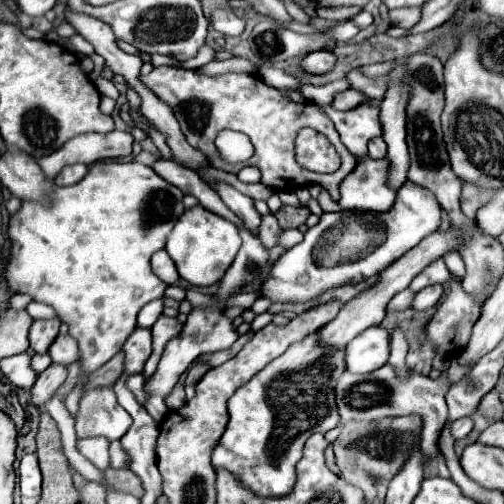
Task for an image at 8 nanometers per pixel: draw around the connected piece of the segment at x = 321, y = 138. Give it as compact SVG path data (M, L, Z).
M301 128L295 138L295 158L299 166L309 168L313 172L335 172L341 164L335 146L325 138L325 134L317 134L313 128Z

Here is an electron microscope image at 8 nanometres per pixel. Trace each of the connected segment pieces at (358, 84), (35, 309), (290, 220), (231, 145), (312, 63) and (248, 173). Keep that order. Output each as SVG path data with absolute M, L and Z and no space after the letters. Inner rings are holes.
M359 68L359 70L351 70L347 74L347 78L351 80L353 88L361 90L369 98L373 98L373 100L385 98L385 90L389 86L389 74L383 74L381 78L365 78L365 74L361 74L361 68Z
M31 302L31 304L27 306L27 312L31 314L31 318L33 319L51 320L51 318L57 318L57 314L53 312L51 306L39 304L39 302Z
M281 206L281 210L275 214L279 220L281 228L297 228L301 224L305 224L307 216L309 216L309 208L293 208L293 206Z
M223 130L219 132L217 140L215 140L221 156L227 160L227 162L243 162L247 160L251 154L253 154L253 144L251 140L241 134L241 132L233 132L233 130Z
M323 49L307 54L305 62L301 62L301 68L309 74L321 76L331 72L335 64L337 64L337 56L331 50Z
M247 166L239 171L237 177L245 183L257 183L260 181L261 173L256 167Z

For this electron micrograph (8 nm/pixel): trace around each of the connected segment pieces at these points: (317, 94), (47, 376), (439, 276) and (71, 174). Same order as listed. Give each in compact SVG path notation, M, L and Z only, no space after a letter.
M341 78L337 82L331 82L331 84L325 84L325 86L311 86L311 84L303 84L301 86L301 94L305 100L309 102L315 102L319 106L331 106L335 94L343 92L349 88L349 80L347 78Z
M51 364L45 372L39 374L37 382L31 388L31 400L35 404L35 408L43 408L45 402L49 402L55 394L55 390L65 382L67 376L67 366L61 364Z
M437 260L437 262L431 262L421 274L417 274L417 276L411 280L409 288L411 288L413 292L417 292L417 290L421 290L423 286L429 286L429 284L445 284L447 280L449 280L449 270L447 270L447 266L445 266L443 260Z
M71 164L71 166L65 166L57 174L55 184L57 186L71 186L71 184L77 184L85 174L87 174L87 166L85 164Z

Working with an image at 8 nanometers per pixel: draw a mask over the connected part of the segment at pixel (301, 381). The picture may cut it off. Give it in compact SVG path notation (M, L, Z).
M317 330L317 334L305 336L301 342L293 342L293 346L289 346L289 350L285 354L281 354L269 366L265 366L261 372L257 372L247 384L243 384L229 398L229 402L227 402L227 408L229 408L229 424L227 424L227 428L225 428L219 444L213 450L213 466L223 466L223 468L235 472L241 478L241 482L249 490L253 490L255 494L259 494L259 496L283 496L283 494L289 494L289 490L293 490L293 484L295 484L295 464L301 460L301 450L303 450L305 440L313 434L311 430L315 430L315 432L327 432L327 430L331 430L331 428L335 428L339 424L339 414L337 414L337 404L335 404L335 384L337 384L337 378L341 378L343 372L345 372L345 348L331 348L331 346L321 344L319 330Z

